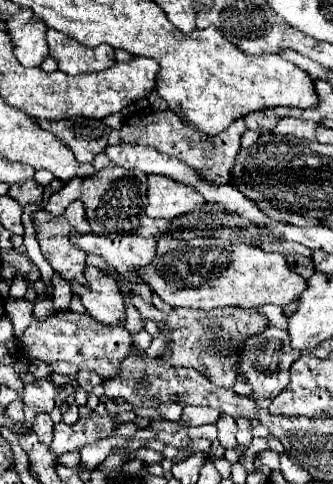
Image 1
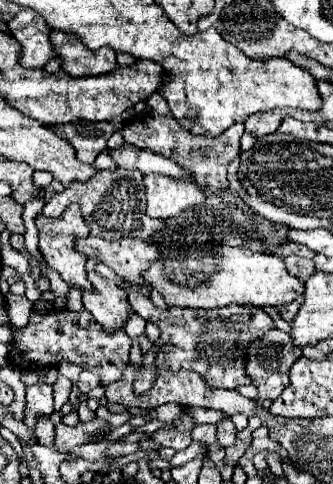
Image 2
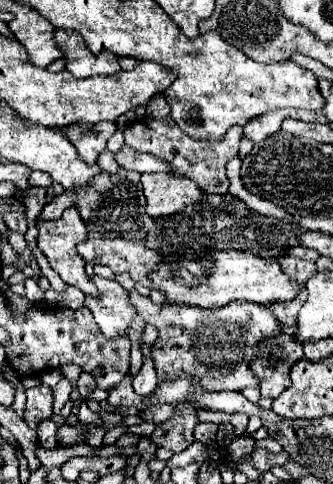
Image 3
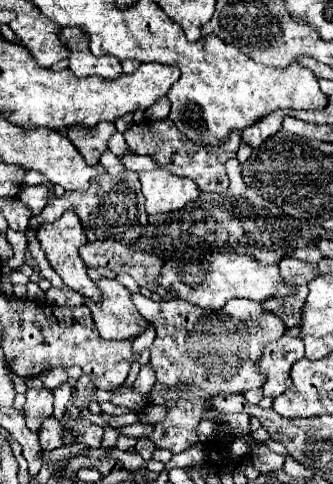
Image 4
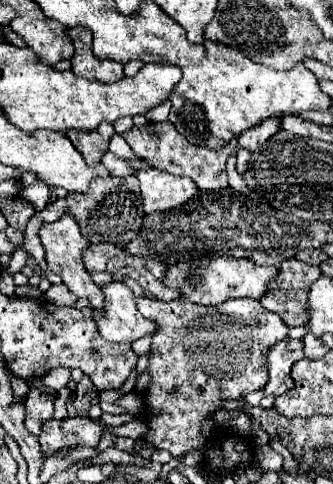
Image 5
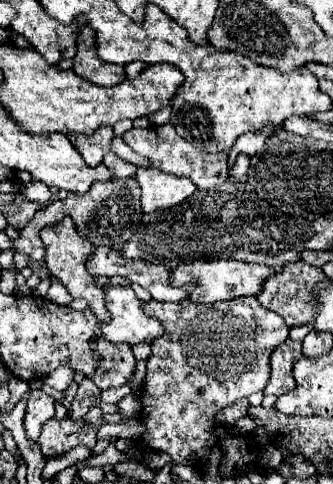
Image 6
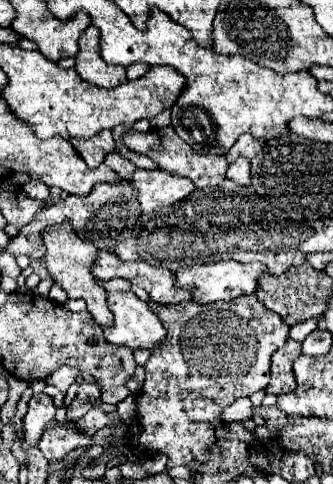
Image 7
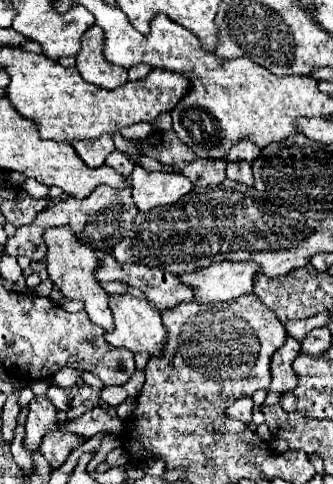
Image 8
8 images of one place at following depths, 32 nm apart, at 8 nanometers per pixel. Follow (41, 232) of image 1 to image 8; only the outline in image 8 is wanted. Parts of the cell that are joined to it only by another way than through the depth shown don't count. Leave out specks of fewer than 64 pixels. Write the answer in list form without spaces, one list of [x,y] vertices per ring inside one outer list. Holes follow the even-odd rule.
[[[64,226],[62,228],[48,228],[48,232],[44,232],[44,242],[48,246],[46,268],[48,268],[48,274],[54,282],[54,286],[60,288],[68,300],[82,300],[90,320],[96,326],[100,326],[104,330],[112,330],[114,320],[112,320],[112,312],[108,308],[108,294],[94,278],[94,270],[98,266],[96,248],[92,248],[88,244],[80,244],[80,240],[76,240],[76,236],[72,236],[72,230],[64,228]]]

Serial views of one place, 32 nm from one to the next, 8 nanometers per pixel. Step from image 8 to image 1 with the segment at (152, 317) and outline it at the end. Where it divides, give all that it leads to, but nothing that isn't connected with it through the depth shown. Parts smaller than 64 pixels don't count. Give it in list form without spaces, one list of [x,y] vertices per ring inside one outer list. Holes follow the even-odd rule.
[[[86,266],[86,280],[86,286],[70,282],[72,294],[82,300],[92,318],[106,326],[116,326],[126,316],[118,282],[94,266]]]

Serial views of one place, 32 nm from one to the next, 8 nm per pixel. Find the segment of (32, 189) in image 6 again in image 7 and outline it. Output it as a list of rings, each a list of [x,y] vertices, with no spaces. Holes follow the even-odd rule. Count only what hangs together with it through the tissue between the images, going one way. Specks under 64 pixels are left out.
[[[30,180],[28,184],[24,184],[24,194],[32,200],[40,200],[40,202],[48,202],[50,196],[50,188],[46,184],[40,184],[36,180]]]

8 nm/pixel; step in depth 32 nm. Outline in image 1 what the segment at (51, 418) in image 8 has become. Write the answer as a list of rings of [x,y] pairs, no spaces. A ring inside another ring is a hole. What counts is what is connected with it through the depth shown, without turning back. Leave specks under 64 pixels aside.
[[[50,378],[36,380],[32,384],[24,384],[24,398],[22,398],[24,414],[26,414],[24,426],[32,426],[36,412],[42,412],[42,410],[52,412],[52,408],[56,406],[54,402],[56,394],[58,394],[58,388]]]

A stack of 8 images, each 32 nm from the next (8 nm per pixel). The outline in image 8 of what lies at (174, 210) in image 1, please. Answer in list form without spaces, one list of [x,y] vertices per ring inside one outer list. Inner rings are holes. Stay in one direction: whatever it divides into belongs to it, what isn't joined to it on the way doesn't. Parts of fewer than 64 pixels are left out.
[[[136,166],[130,180],[132,196],[140,212],[150,212],[156,206],[174,204],[176,200],[192,192],[192,182],[182,174],[150,172]]]

